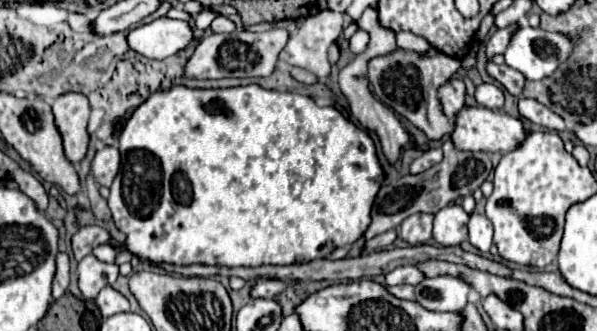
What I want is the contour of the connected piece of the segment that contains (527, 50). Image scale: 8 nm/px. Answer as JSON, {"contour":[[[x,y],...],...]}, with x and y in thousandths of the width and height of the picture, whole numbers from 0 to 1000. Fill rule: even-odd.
{"contour":[[[888,76],[868,82],[858,100],[844,160],[848,196],[871,215],[888,245],[905,245],[955,166],[958,124],[938,100],[918,100]]]}

